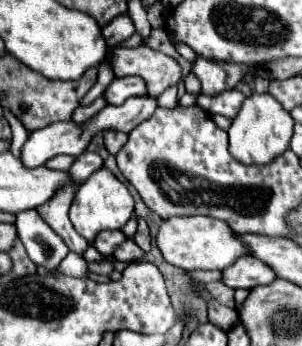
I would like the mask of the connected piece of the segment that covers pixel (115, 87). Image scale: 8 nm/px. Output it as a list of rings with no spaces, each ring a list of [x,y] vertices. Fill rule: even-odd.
[[[116,77],[106,89],[106,99],[110,105],[122,105],[126,99],[142,97],[142,95],[148,95],[148,93],[140,77]]]

